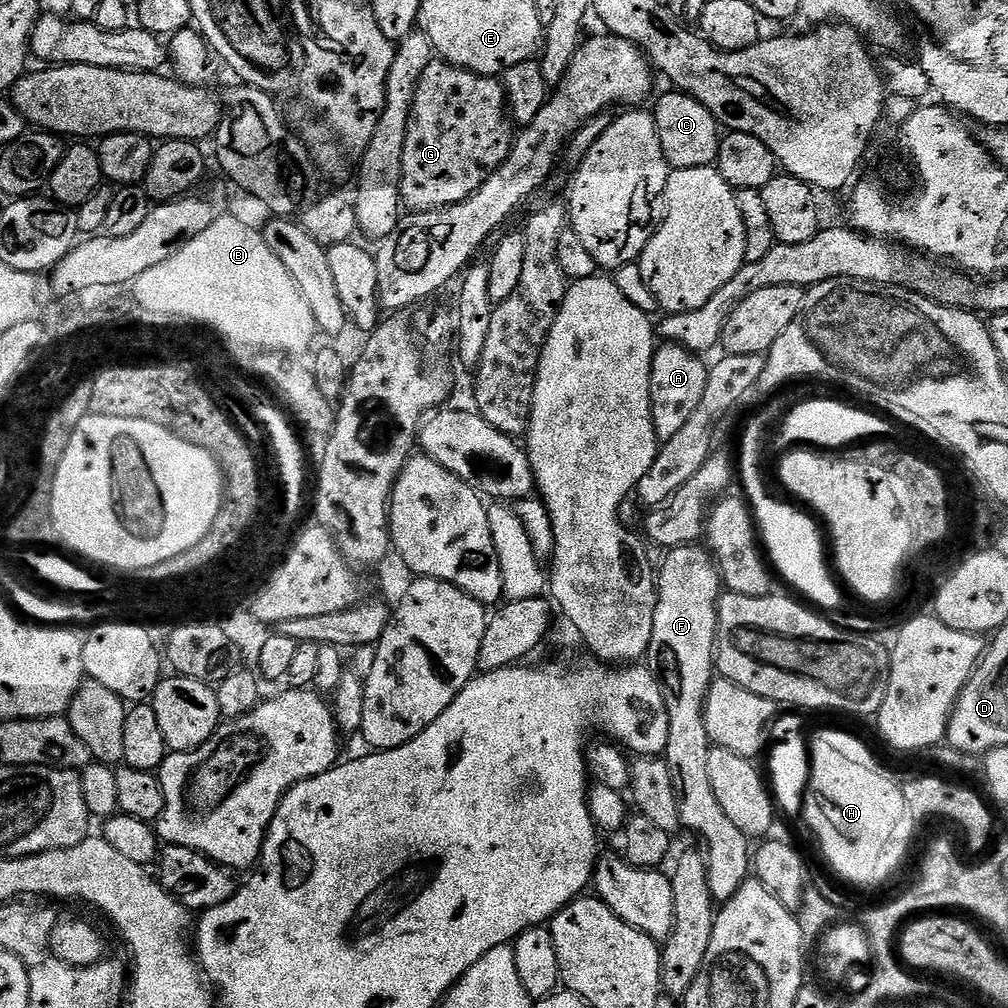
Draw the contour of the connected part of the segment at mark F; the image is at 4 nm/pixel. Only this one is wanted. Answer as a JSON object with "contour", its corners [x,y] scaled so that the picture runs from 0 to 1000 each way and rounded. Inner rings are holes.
{"contour":[[[701,543],[668,544],[660,552],[663,553],[656,563],[654,561],[650,572],[649,625],[641,659],[655,678],[663,705],[665,732],[658,749],[667,765],[671,787],[675,790],[675,813],[680,822],[691,825],[698,832],[696,841],[702,855],[704,885],[711,895],[719,895],[728,891],[728,887],[732,887],[732,883],[744,872],[748,845],[745,840],[742,842],[743,830],[724,815],[720,804],[716,804],[712,792],[708,792],[708,780],[704,780],[703,757],[708,739],[700,724],[698,701],[711,666],[710,603],[714,599],[716,576],[714,565]]]}

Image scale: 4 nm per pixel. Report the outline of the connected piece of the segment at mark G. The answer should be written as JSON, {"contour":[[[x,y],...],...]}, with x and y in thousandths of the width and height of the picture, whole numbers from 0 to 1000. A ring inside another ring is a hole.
{"contour":[[[436,58],[419,69],[419,77],[413,83],[411,105],[403,129],[403,145],[399,149],[399,173],[397,174],[397,197],[402,207],[426,210],[447,202],[457,202],[466,196],[482,181],[482,177],[506,153],[510,127],[506,122],[504,97],[499,82],[490,75],[475,75],[461,67],[451,67]]]}

